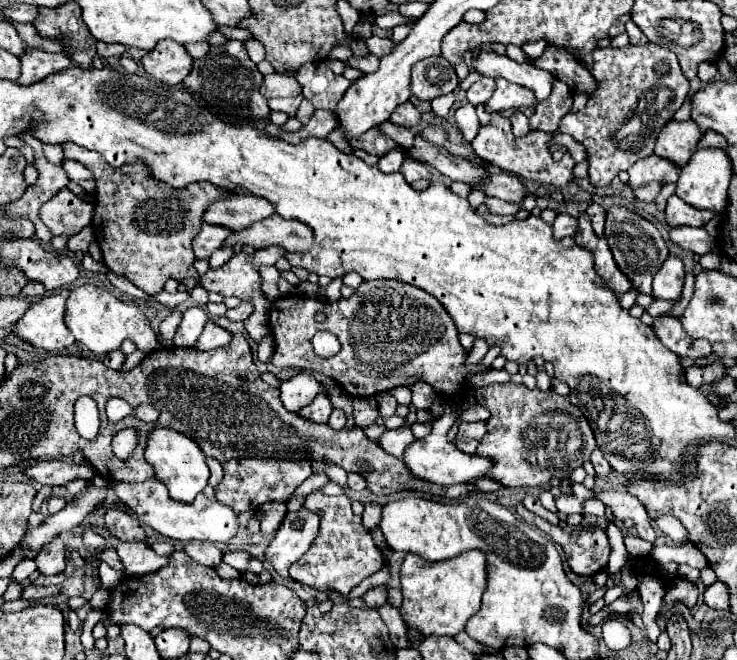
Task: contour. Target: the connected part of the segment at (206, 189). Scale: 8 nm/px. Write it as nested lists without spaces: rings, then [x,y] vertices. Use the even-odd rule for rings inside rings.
[[[124,164],[124,168],[106,168],[104,174],[96,178],[96,196],[94,196],[94,218],[92,228],[96,232],[96,242],[102,248],[104,264],[118,276],[128,278],[146,294],[158,294],[168,278],[182,282],[188,274],[188,268],[194,264],[196,256],[192,252],[192,240],[196,232],[200,232],[204,224],[204,208],[216,200],[226,200],[234,196],[234,192],[220,192],[214,184],[190,184],[188,188],[172,188],[162,180],[156,180],[152,172],[148,172],[146,164]]]

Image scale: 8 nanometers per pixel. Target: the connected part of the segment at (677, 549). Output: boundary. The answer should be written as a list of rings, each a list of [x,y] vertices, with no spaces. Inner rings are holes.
[[[684,544],[684,546],[656,546],[652,548],[650,556],[662,564],[662,562],[678,562],[678,564],[688,564],[692,568],[706,568],[708,560],[706,556],[694,546],[694,544]]]

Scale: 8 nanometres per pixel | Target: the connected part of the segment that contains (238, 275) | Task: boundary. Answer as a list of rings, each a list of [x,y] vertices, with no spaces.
[[[272,246],[272,248],[260,248],[260,250],[256,250],[254,254],[244,254],[244,252],[238,252],[238,254],[234,254],[222,268],[218,268],[218,270],[208,270],[204,276],[200,276],[200,282],[202,282],[202,286],[206,288],[206,290],[210,290],[210,292],[218,292],[220,296],[238,296],[238,298],[242,298],[242,300],[246,300],[246,302],[250,302],[252,306],[254,306],[254,312],[244,320],[244,326],[246,326],[246,330],[248,330],[248,336],[254,340],[254,342],[260,342],[260,338],[264,336],[264,334],[268,334],[268,312],[270,312],[270,306],[272,306],[272,302],[264,296],[264,292],[262,292],[262,276],[260,276],[260,268],[262,266],[272,266],[272,264],[276,264],[282,256],[286,254],[286,250],[284,248],[276,248],[276,246]]]

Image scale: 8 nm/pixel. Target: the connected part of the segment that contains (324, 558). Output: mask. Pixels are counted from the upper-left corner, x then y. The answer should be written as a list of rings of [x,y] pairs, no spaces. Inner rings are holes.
[[[314,490],[312,494],[306,496],[304,508],[320,516],[320,528],[310,550],[290,566],[290,576],[296,582],[306,584],[314,590],[336,590],[347,596],[354,586],[382,568],[384,555],[374,544],[370,532],[364,528],[362,516],[356,516],[352,512],[350,500],[344,494],[326,496],[320,490]],[[350,552],[354,552],[354,556],[350,556]],[[318,566],[328,566],[328,568],[322,568],[322,574],[318,576]]]

